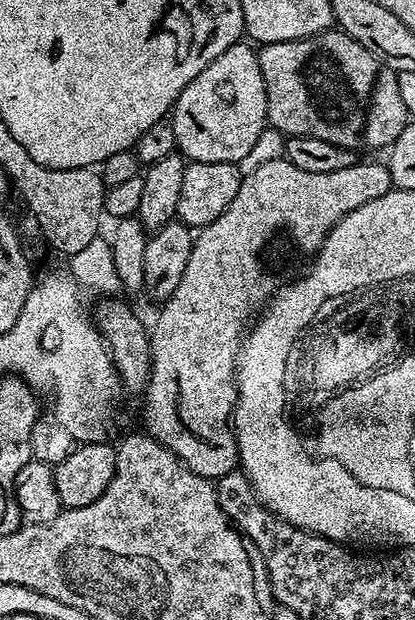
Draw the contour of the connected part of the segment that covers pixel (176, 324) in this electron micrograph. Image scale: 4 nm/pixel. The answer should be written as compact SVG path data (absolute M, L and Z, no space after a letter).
M285 158L265 162L257 170L243 176L237 190L237 198L229 202L225 214L209 226L198 229L191 241L189 263L177 290L168 300L162 301L159 317L149 328L151 337L151 377L147 391L141 397L143 424L146 435L161 442L193 474L212 482L236 471L239 464L239 447L235 441L233 413L237 399L235 387L235 365L239 345L243 343L245 329L252 323L257 310L275 295L280 287L279 271L298 252L314 254L323 245L331 227L347 212L357 206L381 198L381 194L392 191L391 172L386 163L360 164L354 162L341 170L329 174L309 174L293 166Z

